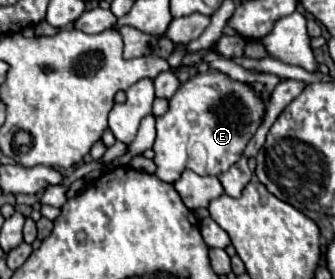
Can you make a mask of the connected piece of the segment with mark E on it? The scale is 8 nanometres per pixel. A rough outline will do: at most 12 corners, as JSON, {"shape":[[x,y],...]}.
{"shape":[[220,70],[156,116],[156,176],[236,164],[270,100]]}

